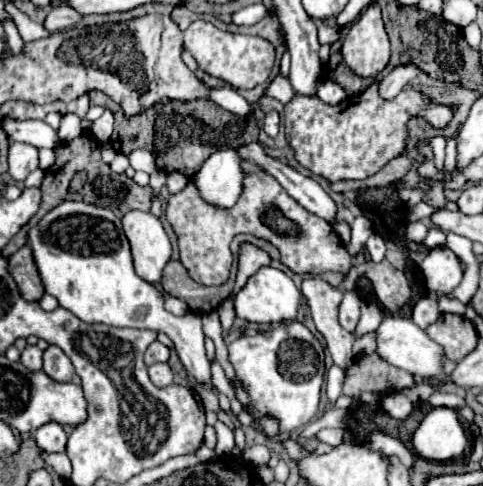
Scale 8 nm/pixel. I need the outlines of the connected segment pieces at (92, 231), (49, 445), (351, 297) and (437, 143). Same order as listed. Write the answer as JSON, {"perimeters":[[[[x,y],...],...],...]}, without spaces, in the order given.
{"perimeters":[[[[64,201],[30,229],[28,243],[34,251],[46,293],[54,295],[60,307],[72,311],[84,323],[106,323],[112,327],[154,329],[166,333],[174,341],[184,369],[196,377],[200,385],[208,385],[216,391],[204,349],[200,315],[190,311],[188,315],[176,317],[164,309],[164,295],[136,275],[122,223],[110,209],[88,205],[84,201]]],[[[46,423],[34,431],[34,441],[42,451],[58,453],[66,451],[66,433],[58,423]]],[[[348,291],[340,303],[340,325],[346,331],[354,333],[358,319],[360,319],[360,299],[358,299],[358,295]]],[[[440,135],[432,139],[432,147],[435,156],[435,166],[438,170],[443,169],[445,160],[446,139]]]]}

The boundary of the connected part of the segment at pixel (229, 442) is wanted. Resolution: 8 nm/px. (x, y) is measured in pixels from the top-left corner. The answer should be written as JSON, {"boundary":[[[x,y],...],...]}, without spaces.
{"boundary":[[[218,421],[214,427],[216,427],[216,433],[218,433],[216,455],[224,457],[224,455],[228,455],[228,453],[232,451],[232,447],[234,447],[234,433],[232,433],[224,423],[220,423],[220,421]]]}

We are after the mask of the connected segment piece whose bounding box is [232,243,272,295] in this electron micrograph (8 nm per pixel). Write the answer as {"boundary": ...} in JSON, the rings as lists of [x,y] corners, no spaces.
{"boundary":[[[240,243],[238,275],[236,275],[236,285],[234,285],[234,293],[232,295],[236,295],[260,267],[270,265],[270,263],[272,263],[272,259],[264,249],[260,249],[254,243]]]}

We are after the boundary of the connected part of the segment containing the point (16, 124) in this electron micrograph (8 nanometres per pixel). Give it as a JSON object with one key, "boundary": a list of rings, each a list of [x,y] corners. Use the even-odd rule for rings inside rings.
{"boundary":[[[12,117],[2,119],[2,129],[6,131],[10,141],[22,141],[28,145],[34,145],[38,149],[48,147],[48,149],[56,149],[60,145],[56,131],[46,125],[44,121],[36,121],[36,119],[28,119],[28,121],[16,121]]]}

